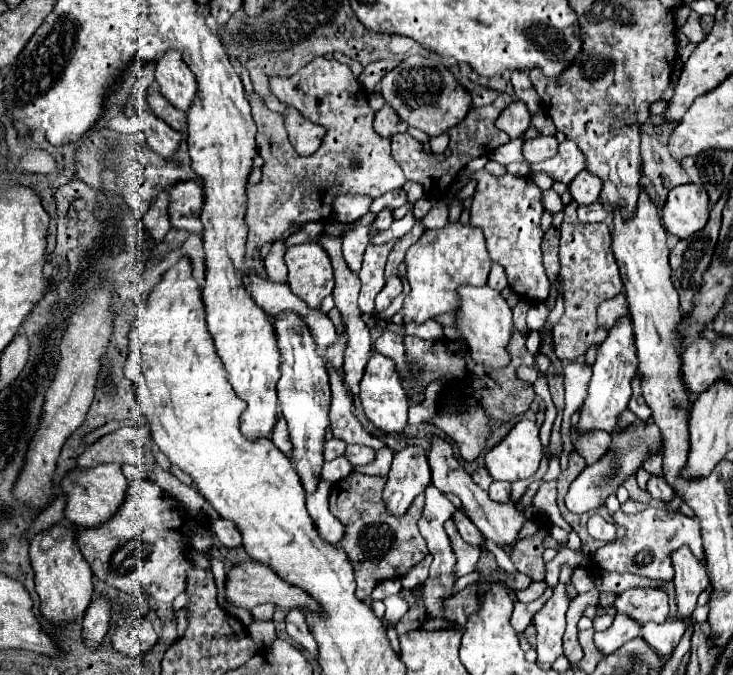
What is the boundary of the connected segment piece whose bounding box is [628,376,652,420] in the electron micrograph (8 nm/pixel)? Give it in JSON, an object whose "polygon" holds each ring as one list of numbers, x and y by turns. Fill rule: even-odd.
{"polygon":[[636,376,634,382,632,382,632,398,628,402,628,408,640,418,640,420,650,420,652,418,652,410,650,406,644,402,644,396,642,396,642,390,640,390,640,378]]}

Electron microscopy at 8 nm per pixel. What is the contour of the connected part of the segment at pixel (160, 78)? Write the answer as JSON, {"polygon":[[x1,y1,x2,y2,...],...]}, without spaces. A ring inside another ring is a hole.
{"polygon":[[166,52,158,62,156,62,156,82,160,86,162,96,178,110,188,112,198,86,194,80,194,74,188,70,184,60,180,58,178,52]]}

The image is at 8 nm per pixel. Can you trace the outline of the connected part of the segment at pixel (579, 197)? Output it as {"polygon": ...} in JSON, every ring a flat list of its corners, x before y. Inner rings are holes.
{"polygon":[[582,170,572,182,570,182,570,194,578,204,594,204,598,200,598,194,602,190,602,182,598,176]]}

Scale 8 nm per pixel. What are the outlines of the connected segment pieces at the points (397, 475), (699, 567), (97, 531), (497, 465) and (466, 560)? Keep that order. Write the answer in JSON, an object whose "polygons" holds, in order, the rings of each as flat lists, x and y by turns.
{"polygons":[[[408,446,394,454,392,468,382,490,382,502,394,516,406,514,412,500,424,492,430,482,430,466,426,452,418,446]],[[680,546,674,550,672,566,676,570,674,588,676,588,676,604,678,604,678,618,686,618,696,608,696,598,702,590,708,588,710,580,704,568,704,562,690,554,688,546]],[[146,478,130,484,124,504,110,522,104,522,98,528,82,528,78,546,94,576,100,580,124,592,172,602,186,590,186,570,194,564,194,556,210,554,198,552,192,546,192,532,196,526,196,518,180,500,158,488,152,478]],[[520,420,484,458,494,480,518,482,534,476,542,458,538,428,532,420]],[[446,520,444,522,444,528,446,528,446,534,450,536,450,542,452,542,452,550,456,554,456,566,454,566,454,578,462,578,470,572,476,570,476,564,478,564,478,558,480,558,480,550,466,544,460,534,458,534,458,528,454,524,454,520]]]}

